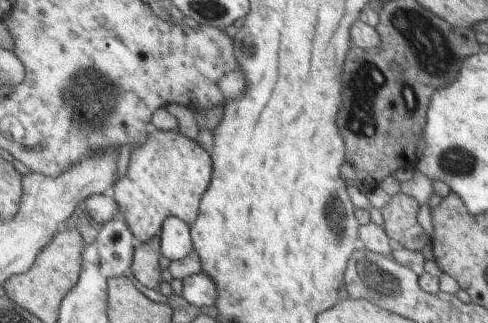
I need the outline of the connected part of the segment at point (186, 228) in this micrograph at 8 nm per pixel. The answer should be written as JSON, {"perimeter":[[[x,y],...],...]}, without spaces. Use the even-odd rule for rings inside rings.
{"perimeter":[[[166,217],[159,236],[161,254],[171,261],[185,259],[194,251],[190,226],[179,217]]]}

